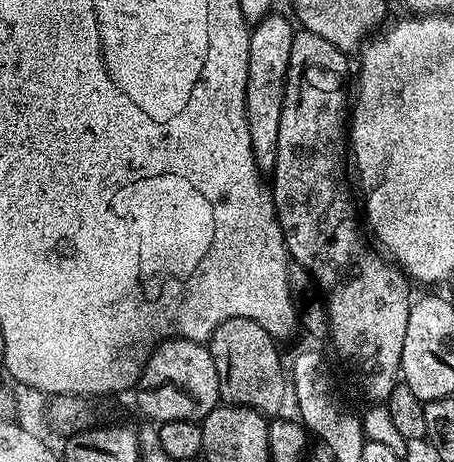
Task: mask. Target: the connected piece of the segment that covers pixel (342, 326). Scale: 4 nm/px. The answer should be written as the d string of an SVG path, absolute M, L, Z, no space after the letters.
M298 30L294 33L292 42L292 55L288 57L288 74L286 75L286 89L284 90L284 110L280 110L280 138L276 150L276 162L272 169L272 191L274 193L274 209L278 215L278 224L286 234L286 248L290 252L293 263L299 264L310 275L311 281L316 285L326 301L326 309L330 315L329 339L334 340L334 348L358 371L358 380L366 391L370 402L384 402L392 394L392 390L399 387L400 373L402 371L402 355L404 354L404 333L408 331L408 314L412 303L410 296L411 281L397 264L386 259L372 247L371 241L364 235L360 227L360 216L356 211L356 204L350 201L350 188L346 185L345 172L348 172L348 88L346 92L346 79L351 79L352 64L348 61L347 53L342 52L332 42L320 38L320 34Z

